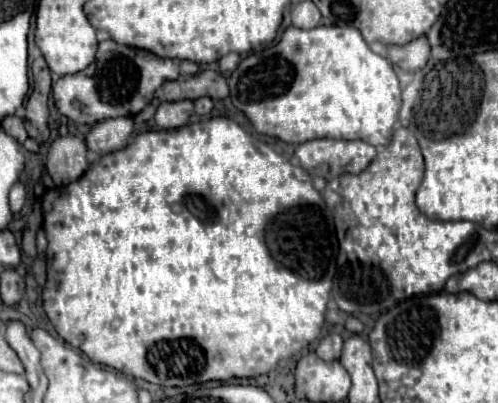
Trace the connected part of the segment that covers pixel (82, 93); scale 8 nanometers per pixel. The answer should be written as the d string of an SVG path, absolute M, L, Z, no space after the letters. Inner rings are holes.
M111 39L101 41L99 49L97 49L97 57L95 63L91 67L87 67L81 73L75 75L65 75L61 77L55 85L53 85L53 99L55 105L59 109L61 115L73 119L75 123L85 123L85 125L95 125L103 119L113 119L113 117L133 117L137 115L145 105L151 103L155 91L165 83L165 81L173 81L179 77L179 67L171 61L171 59L163 59L153 55L151 51L145 49L135 49L135 47L127 47L127 45L119 45Z

